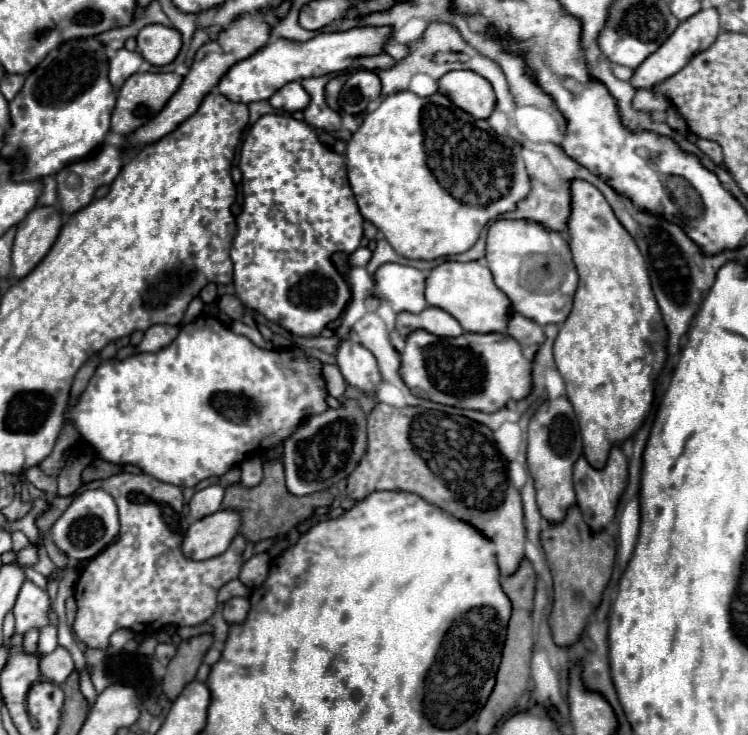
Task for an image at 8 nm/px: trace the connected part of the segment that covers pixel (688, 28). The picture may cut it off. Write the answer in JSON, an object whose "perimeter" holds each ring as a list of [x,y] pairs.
{"perimeter":[[[700,10],[698,14],[694,14],[692,18],[684,20],[676,32],[672,34],[672,38],[668,38],[668,42],[664,42],[660,46],[660,50],[656,50],[656,54],[648,56],[632,74],[630,78],[630,84],[640,90],[640,88],[654,88],[656,84],[664,82],[666,78],[670,78],[672,74],[676,74],[678,70],[682,70],[692,56],[696,56],[698,52],[710,48],[716,38],[720,34],[720,22],[718,22],[718,12],[716,10]]]}

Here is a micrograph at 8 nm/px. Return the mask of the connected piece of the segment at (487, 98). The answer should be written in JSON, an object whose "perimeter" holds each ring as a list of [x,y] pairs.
{"perimeter":[[[472,70],[444,74],[444,78],[440,78],[440,92],[474,118],[488,118],[496,108],[492,84]]]}

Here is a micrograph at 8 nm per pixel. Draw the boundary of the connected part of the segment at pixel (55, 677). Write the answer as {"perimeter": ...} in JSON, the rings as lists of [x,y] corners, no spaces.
{"perimeter":[[[58,646],[54,652],[46,654],[40,660],[40,672],[48,680],[52,680],[56,684],[62,684],[68,678],[68,674],[72,672],[72,656],[70,656],[70,652],[66,648]]]}

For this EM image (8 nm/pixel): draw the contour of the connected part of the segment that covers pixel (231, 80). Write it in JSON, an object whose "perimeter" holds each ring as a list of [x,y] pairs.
{"perimeter":[[[360,26],[346,32],[320,32],[316,38],[296,44],[288,40],[270,40],[260,52],[252,54],[250,58],[234,64],[226,76],[220,80],[218,90],[222,96],[226,96],[230,102],[258,102],[268,100],[280,86],[292,80],[302,80],[310,76],[324,76],[324,74],[336,74],[346,68],[352,68],[354,62],[360,56],[374,56],[382,54],[386,40],[392,36],[390,26]]]}

